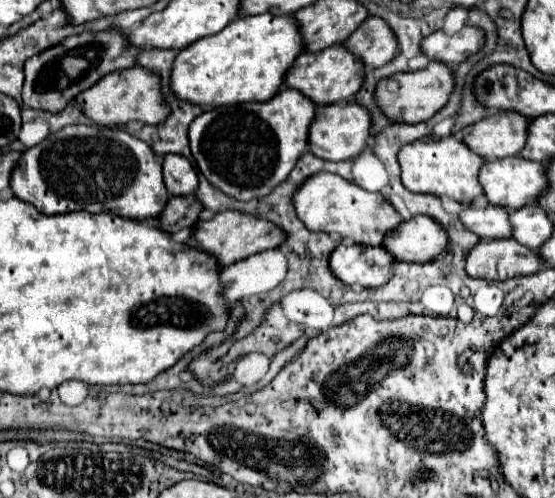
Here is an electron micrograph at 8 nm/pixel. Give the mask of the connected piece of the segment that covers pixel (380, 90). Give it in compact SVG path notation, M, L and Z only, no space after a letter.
M431 61L419 71L395 73L387 79L381 79L375 87L375 101L383 115L395 123L419 123L431 119L449 99L453 91L453 73L443 63Z

